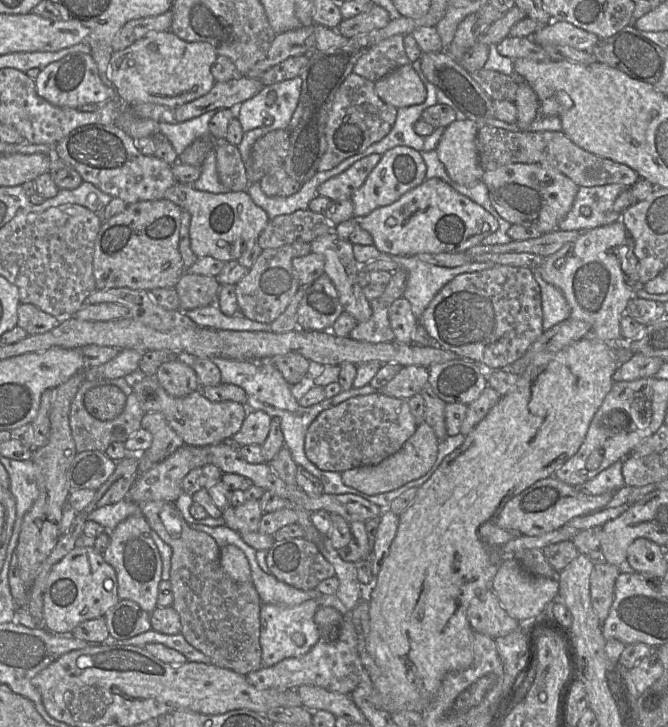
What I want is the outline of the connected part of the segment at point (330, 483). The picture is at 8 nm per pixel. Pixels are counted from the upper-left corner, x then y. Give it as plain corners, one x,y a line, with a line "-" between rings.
212,357
211,360
220,369
222,383
235,384
244,389
247,394
246,406
248,410
262,410
269,414
271,418
280,418
285,446
289,449
293,460
298,466
304,467
309,473
317,477
322,482
324,493
353,494
378,505
383,510
389,509
392,501
395,498
410,488
420,487
437,469
437,467
431,467
429,471
422,477
410,481
395,490
377,495
365,494
355,488
349,487
343,483
341,473
321,470
307,458
304,451
305,436
310,424
322,411
329,409
349,398
379,392
377,389
375,389
370,384
363,387
353,386
351,389
342,390
339,394
333,397
327,397
317,404
303,407
298,403
298,392
296,391
296,387
292,387
290,384
288,384
288,382
282,376
281,372
273,364
271,359
237,360

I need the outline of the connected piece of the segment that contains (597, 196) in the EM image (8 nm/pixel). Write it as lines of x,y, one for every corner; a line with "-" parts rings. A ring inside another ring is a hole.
616,183
579,187
572,208
559,223
558,229
588,230
621,220
613,205
623,188
625,186

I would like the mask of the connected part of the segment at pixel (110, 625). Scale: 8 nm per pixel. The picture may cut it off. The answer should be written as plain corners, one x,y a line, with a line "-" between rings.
120,599
104,615
110,638
125,640
151,628
149,613
132,600

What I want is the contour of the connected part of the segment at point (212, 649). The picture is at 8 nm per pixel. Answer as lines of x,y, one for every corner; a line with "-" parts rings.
157,500
138,505
151,529
172,549
168,579
173,593
171,606
179,614
181,634
187,642
209,657
211,664
220,668
247,675
263,667
260,645
260,613
263,603
252,581
237,582
230,578
220,564
221,547
210,535
189,526
174,503

